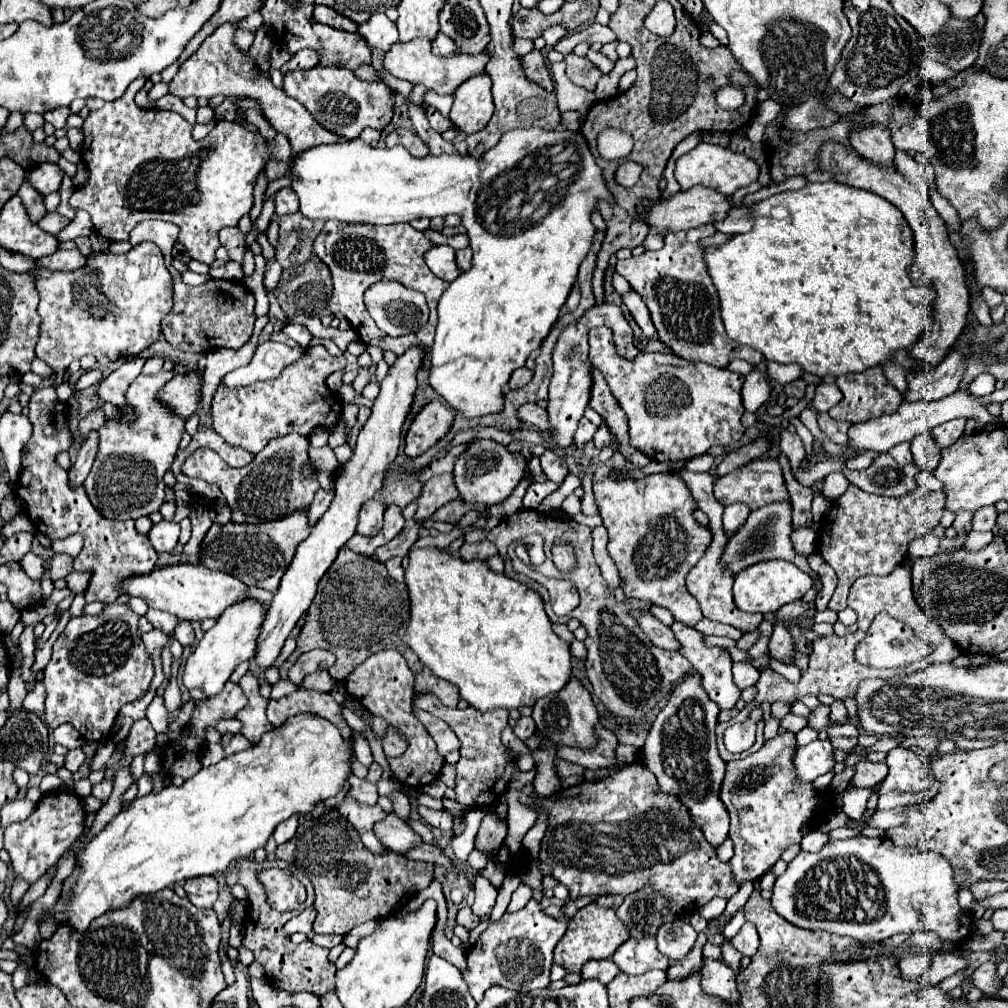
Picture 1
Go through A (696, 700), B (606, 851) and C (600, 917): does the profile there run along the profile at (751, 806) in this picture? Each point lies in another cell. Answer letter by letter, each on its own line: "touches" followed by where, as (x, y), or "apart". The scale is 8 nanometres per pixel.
A: touches (723, 801)
B: touches (732, 874)
C: apart

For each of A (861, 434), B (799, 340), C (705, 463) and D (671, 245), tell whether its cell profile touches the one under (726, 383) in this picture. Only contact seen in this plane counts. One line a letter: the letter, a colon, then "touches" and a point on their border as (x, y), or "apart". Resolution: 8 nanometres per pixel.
A: apart
B: apart
C: touches (698, 456)
D: touches (699, 361)

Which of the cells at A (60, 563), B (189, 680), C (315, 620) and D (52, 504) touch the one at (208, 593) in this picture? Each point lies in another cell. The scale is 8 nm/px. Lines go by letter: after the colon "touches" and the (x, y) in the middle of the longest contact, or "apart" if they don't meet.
A: apart
B: touches (231, 606)
C: apart
D: touches (134, 576)

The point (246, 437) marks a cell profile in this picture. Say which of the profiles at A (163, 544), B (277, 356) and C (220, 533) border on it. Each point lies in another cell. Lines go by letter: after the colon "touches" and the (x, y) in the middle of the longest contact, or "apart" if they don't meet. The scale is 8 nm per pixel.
A: apart
B: touches (264, 380)
C: apart

